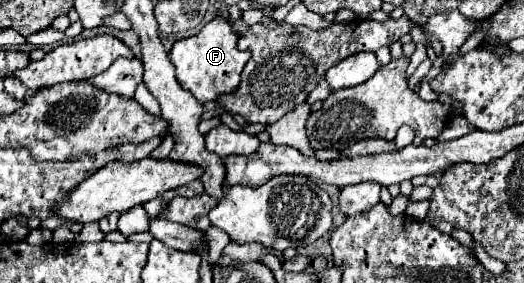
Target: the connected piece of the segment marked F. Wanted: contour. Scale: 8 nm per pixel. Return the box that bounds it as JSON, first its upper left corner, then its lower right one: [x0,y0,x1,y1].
[169,18,249,104]

